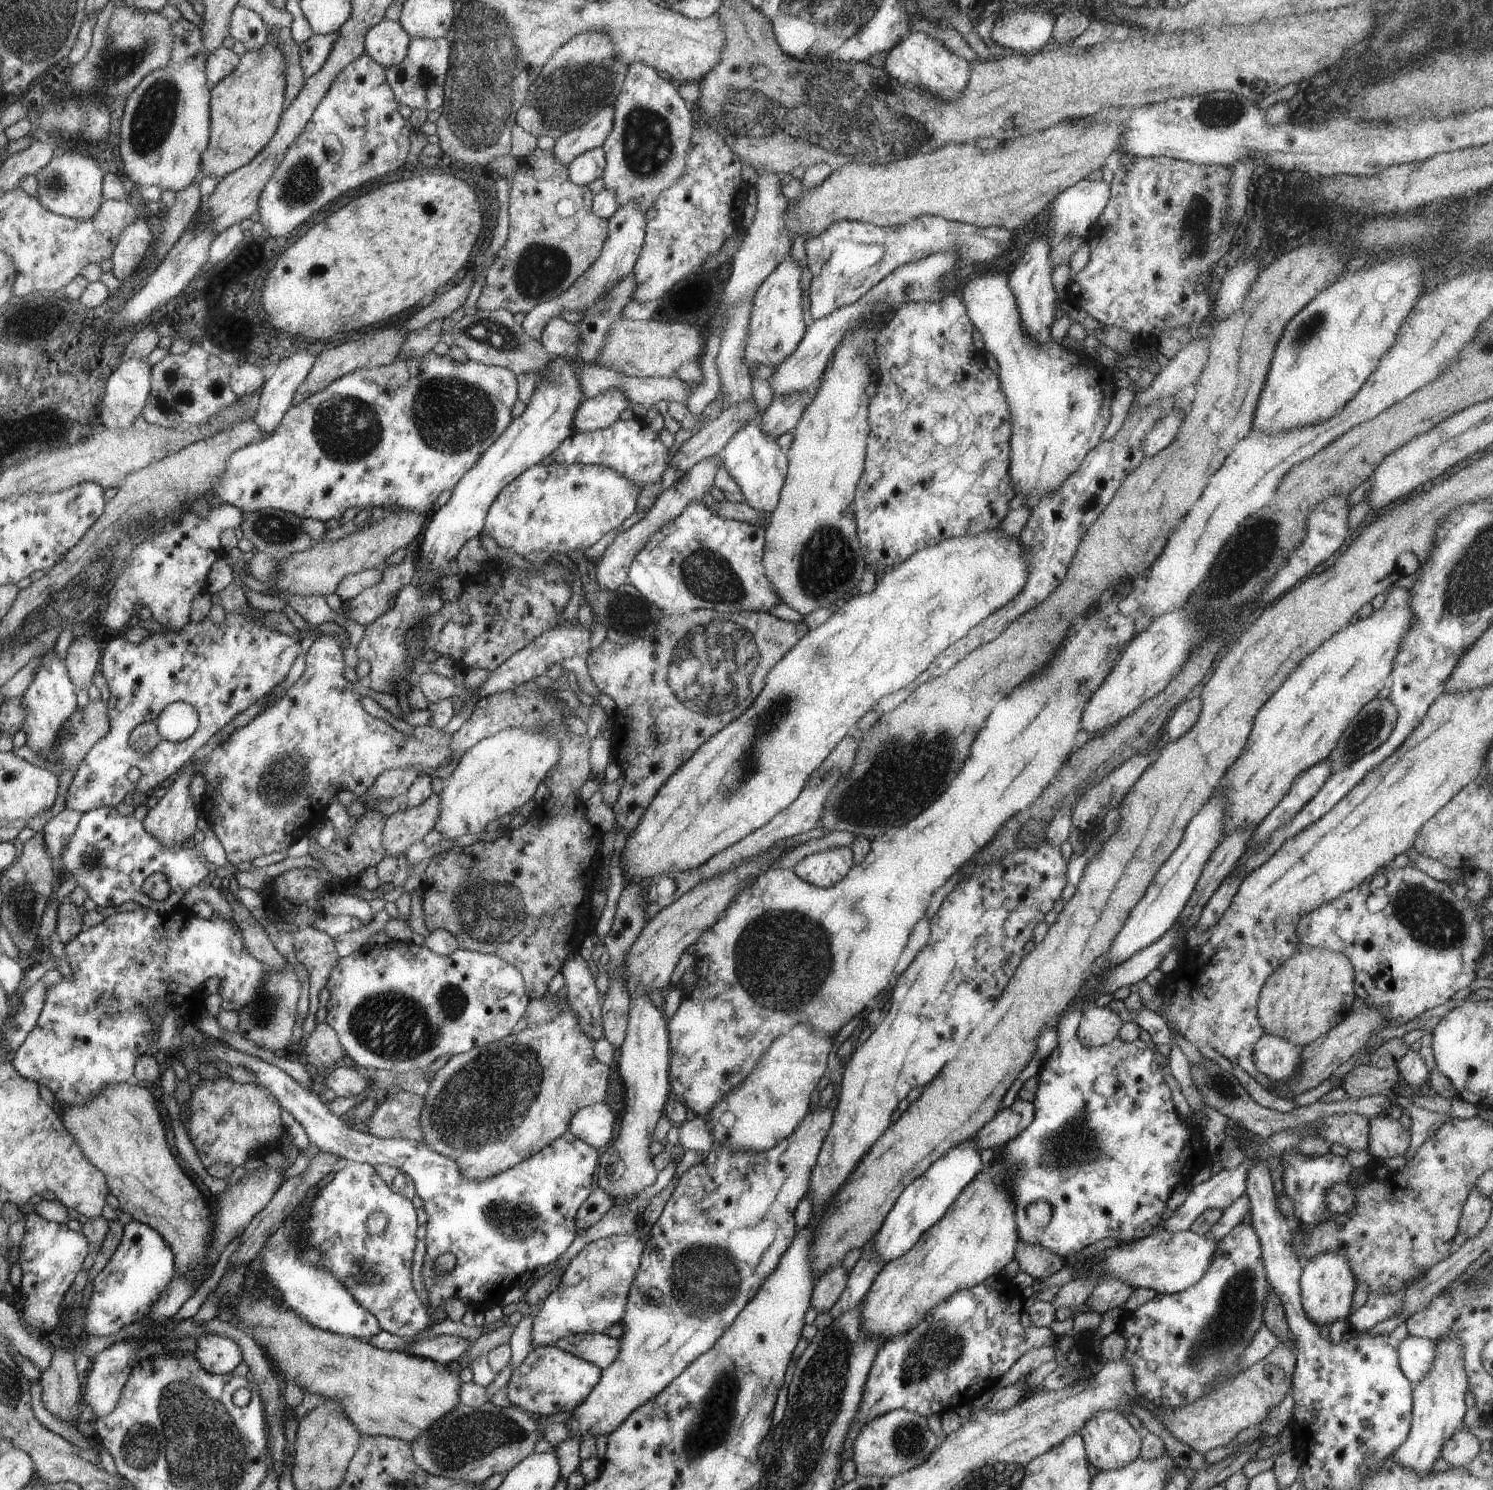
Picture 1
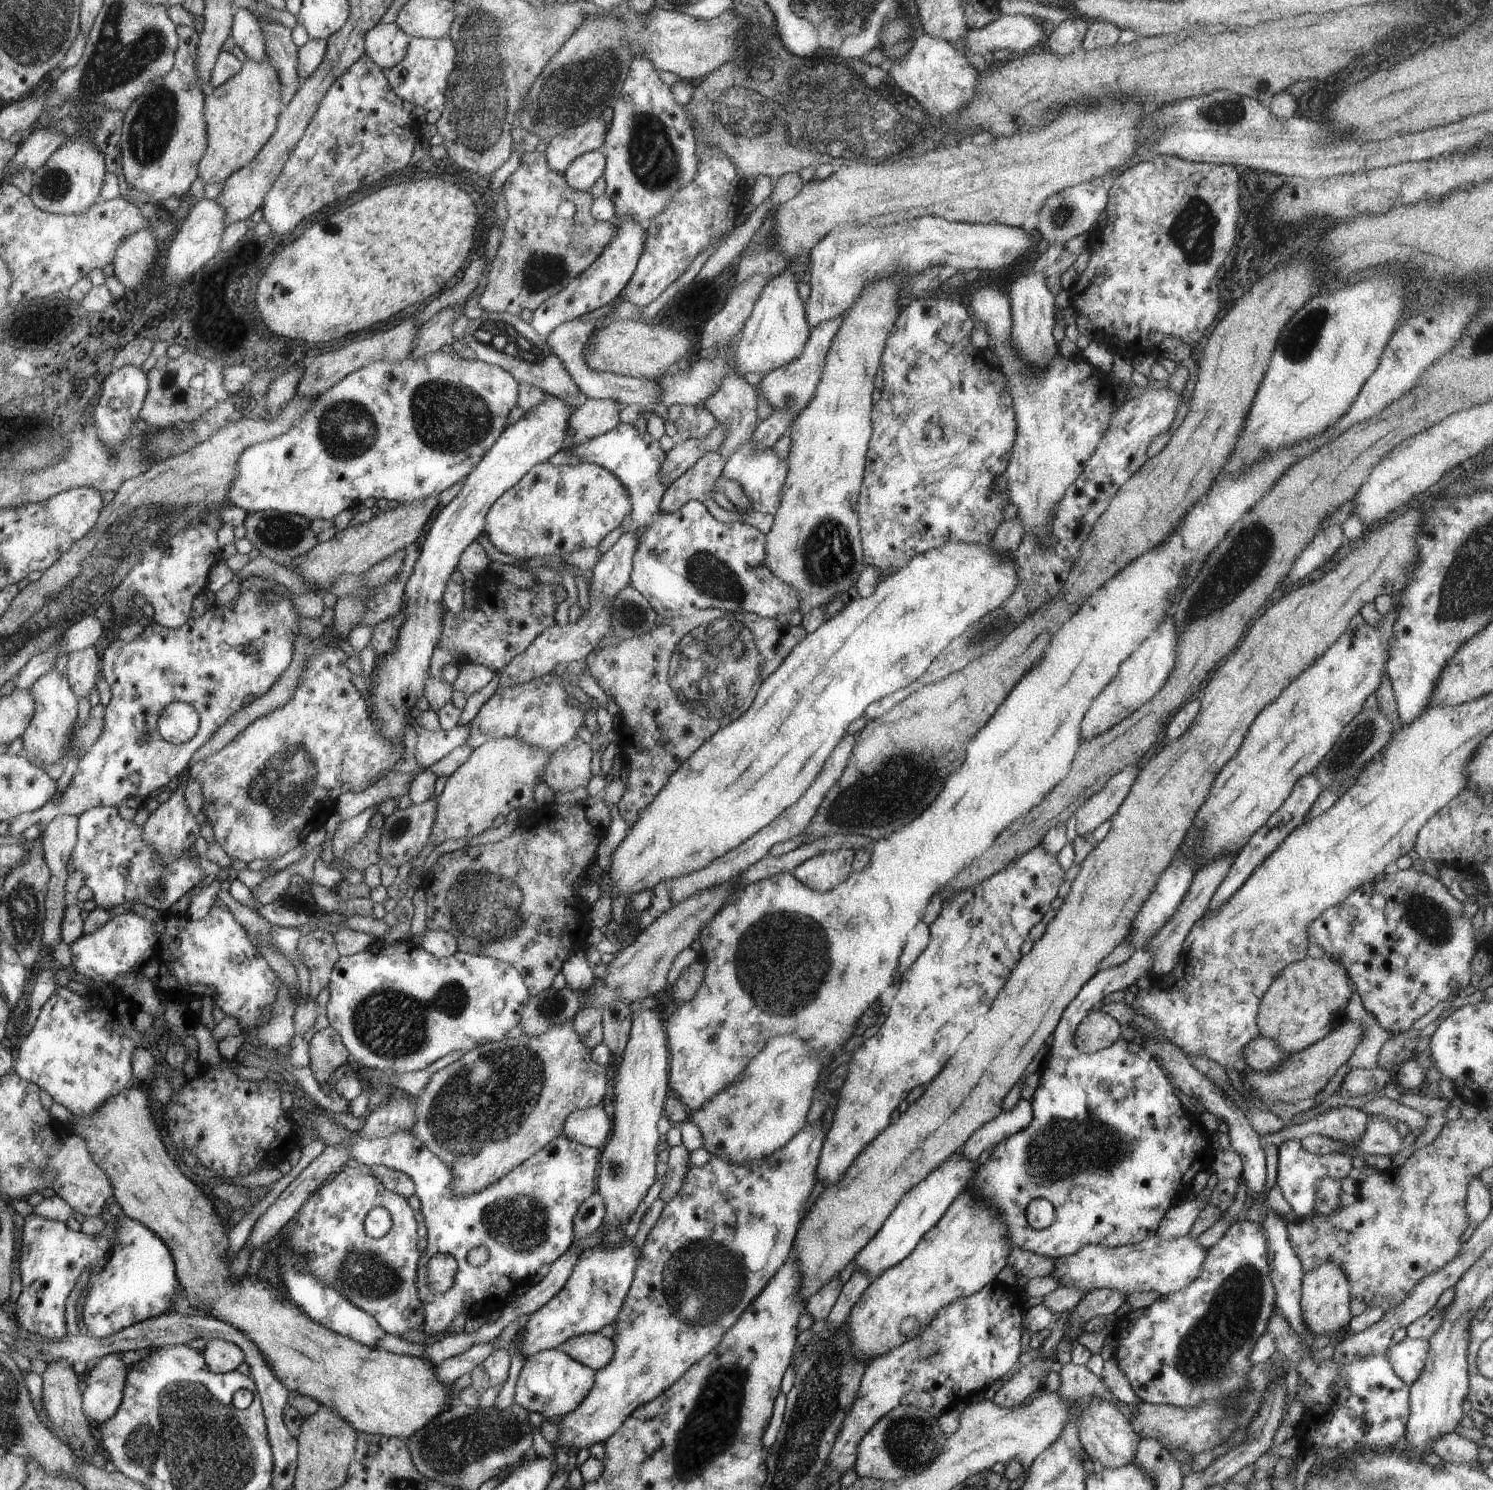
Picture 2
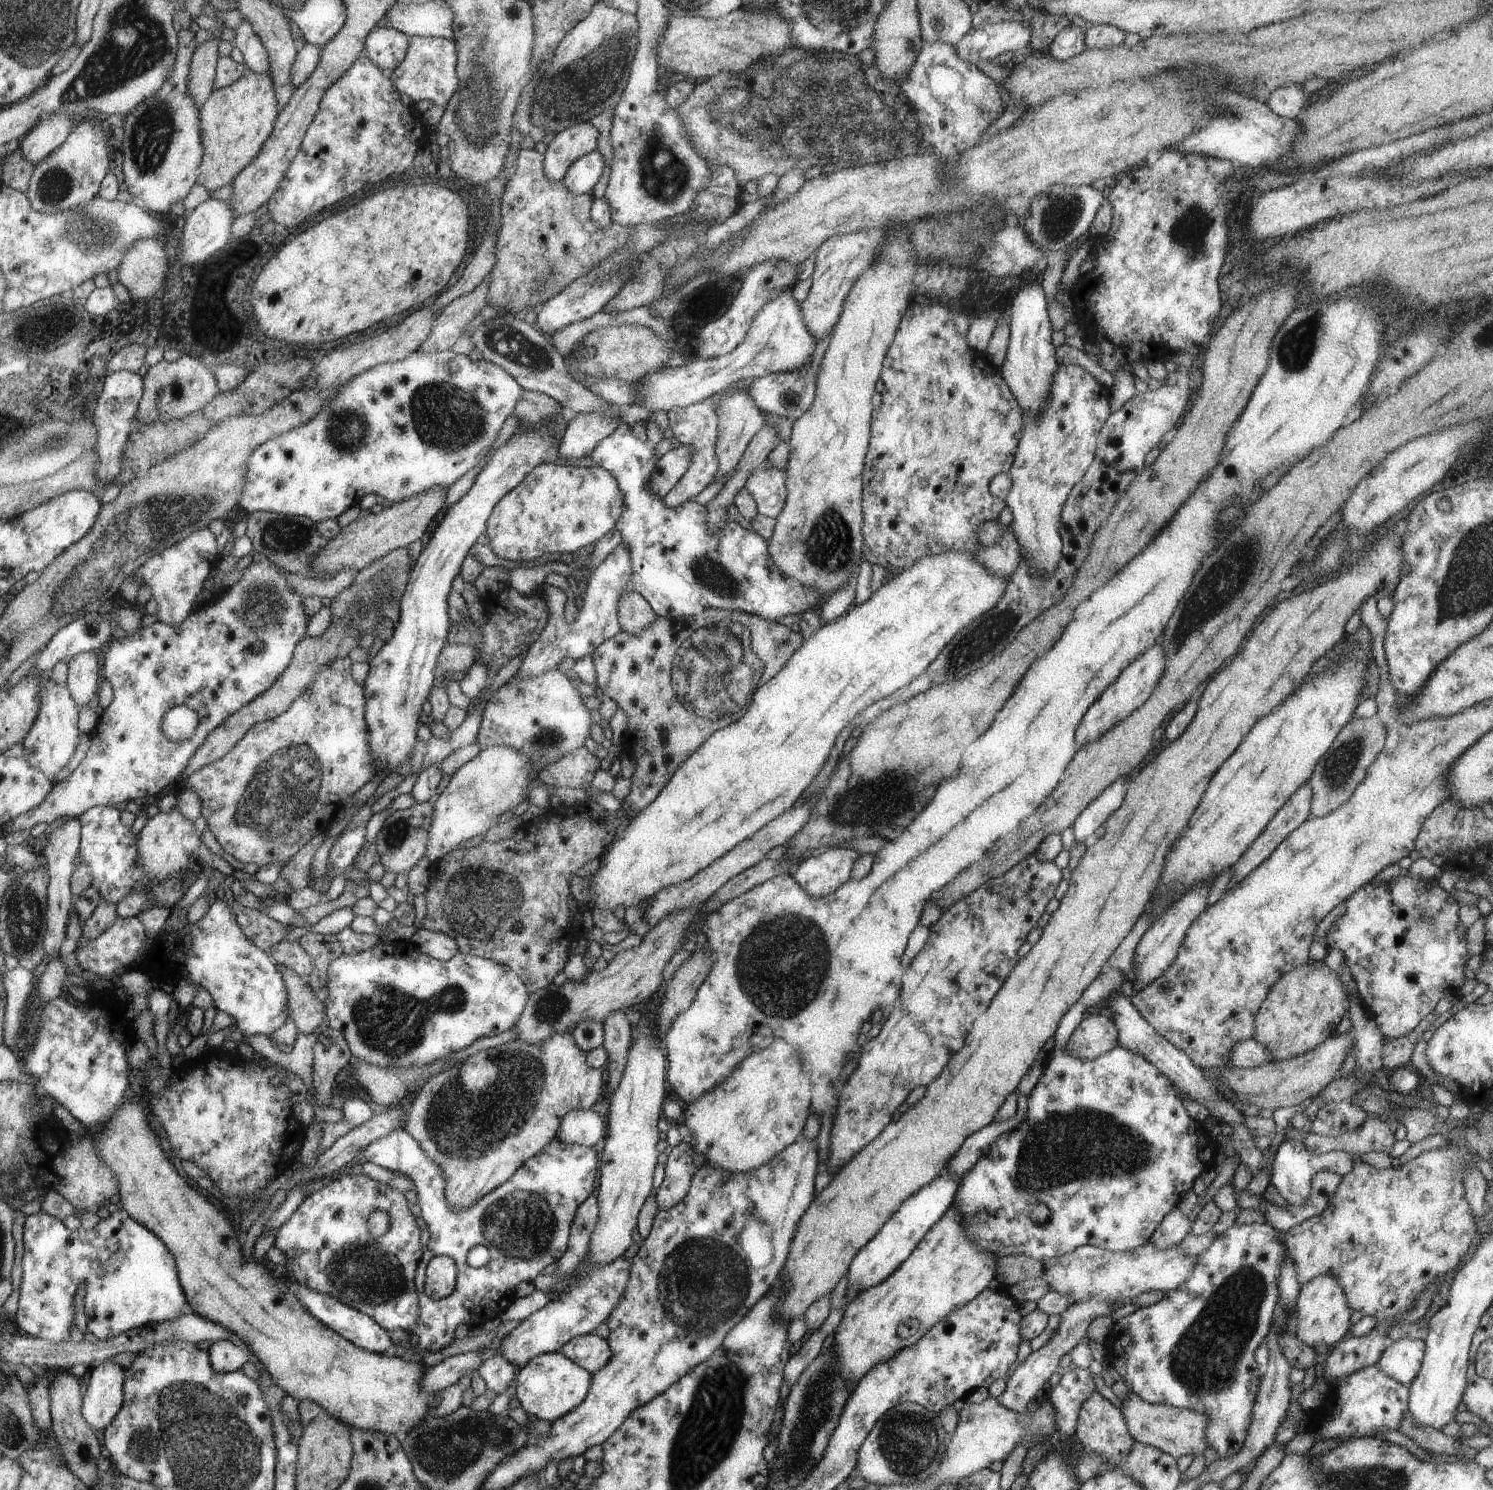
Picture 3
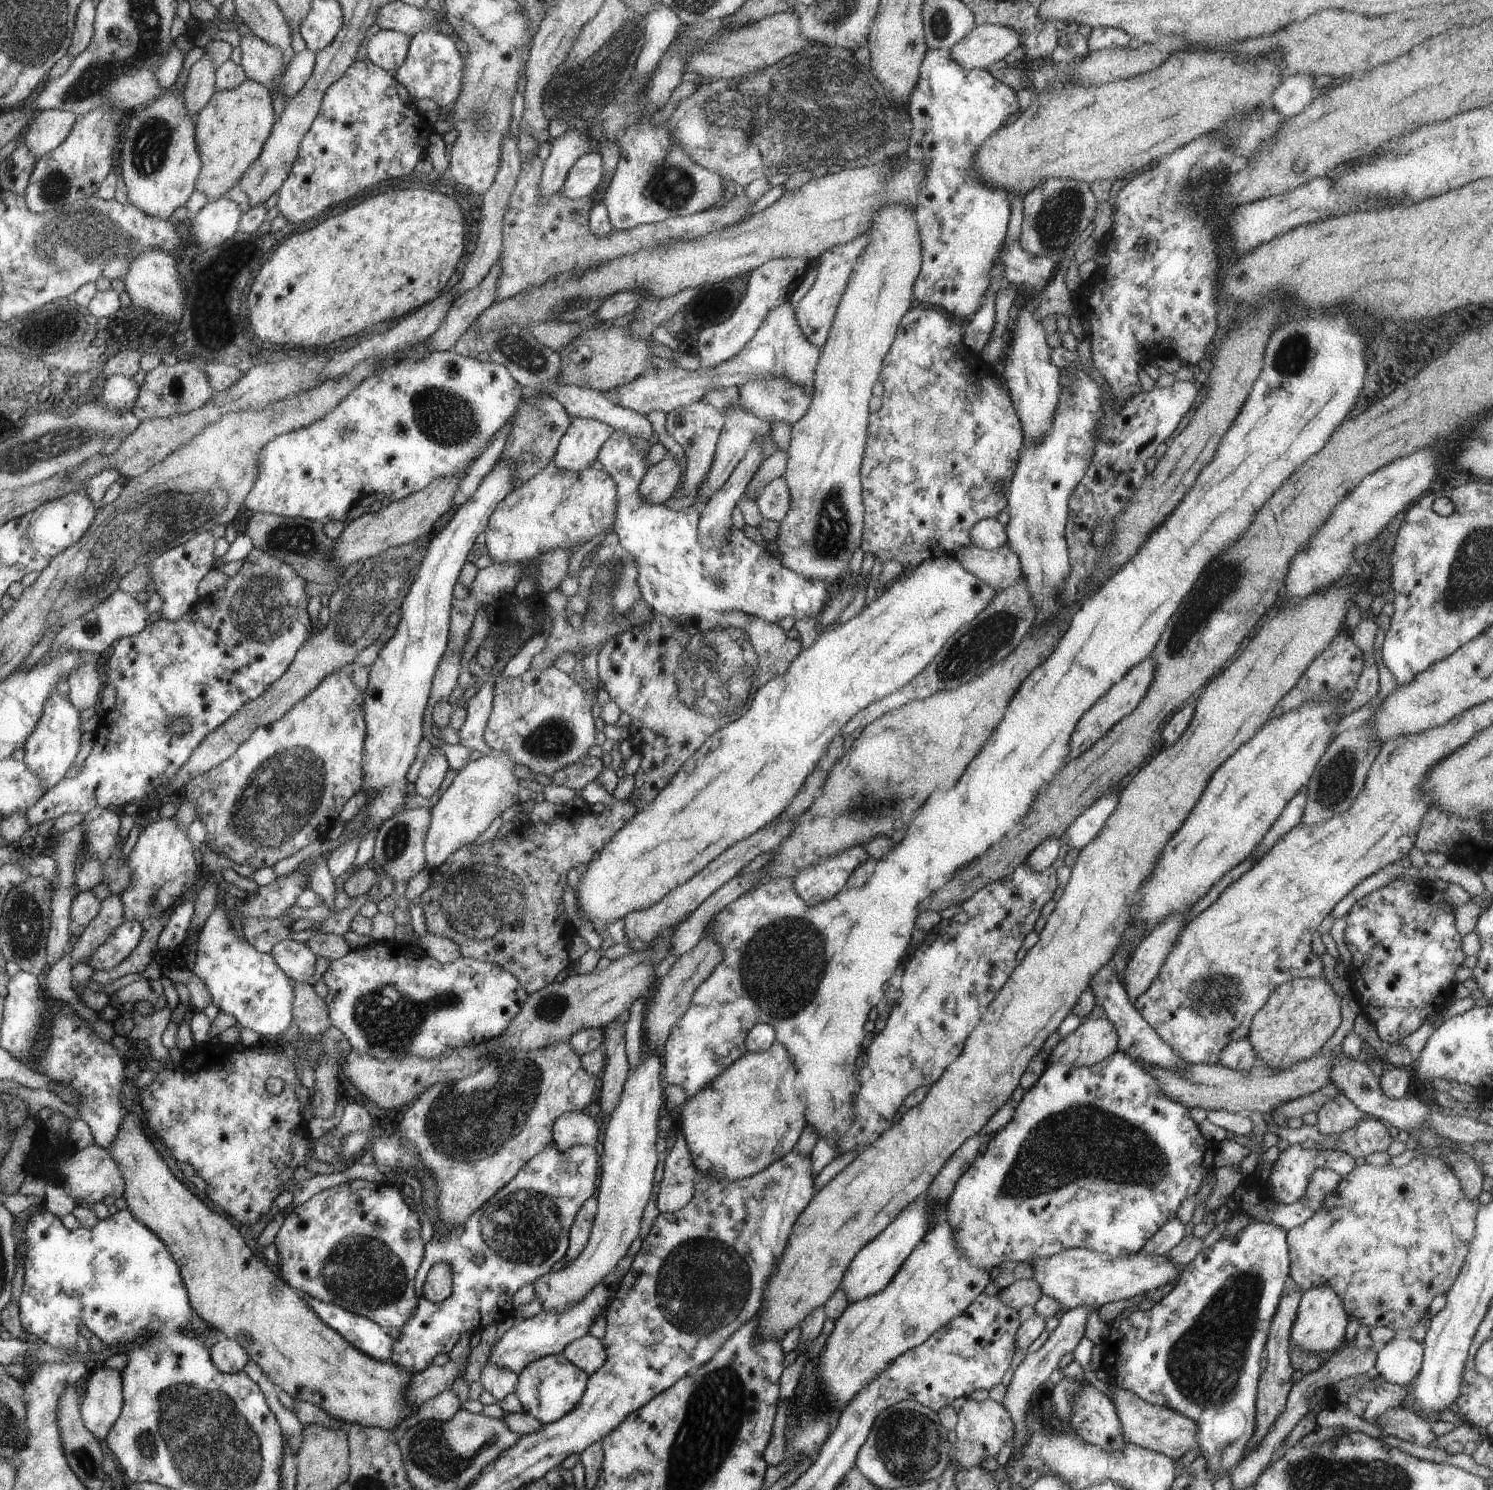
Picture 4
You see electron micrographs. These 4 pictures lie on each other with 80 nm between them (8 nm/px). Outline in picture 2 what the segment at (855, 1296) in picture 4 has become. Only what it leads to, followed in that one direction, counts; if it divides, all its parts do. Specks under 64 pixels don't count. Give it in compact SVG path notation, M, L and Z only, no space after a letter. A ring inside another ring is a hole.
M956 1153L948 1160L944 1161L936 1170L933 1170L926 1180L913 1186L895 1206L890 1216L881 1224L880 1230L858 1251L853 1258L856 1262L856 1270L866 1273L872 1281L878 1278L886 1269L893 1267L895 1264L902 1262L913 1250L914 1247L922 1240L922 1237L942 1218L946 1210L969 1186L969 1180L977 1171L978 1164L969 1161L965 1155Z

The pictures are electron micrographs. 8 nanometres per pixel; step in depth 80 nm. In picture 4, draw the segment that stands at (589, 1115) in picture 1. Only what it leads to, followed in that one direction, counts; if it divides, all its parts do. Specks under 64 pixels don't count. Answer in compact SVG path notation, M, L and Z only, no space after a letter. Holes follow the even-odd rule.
M586 1112L561 1114L553 1126L552 1143L562 1151L576 1145L595 1145L597 1138L598 1126Z

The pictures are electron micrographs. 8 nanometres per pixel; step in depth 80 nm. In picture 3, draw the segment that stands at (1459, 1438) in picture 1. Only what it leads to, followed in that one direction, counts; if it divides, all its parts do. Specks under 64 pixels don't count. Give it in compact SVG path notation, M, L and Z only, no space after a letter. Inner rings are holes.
M1406 1412L1402 1415L1401 1423L1397 1428L1404 1436L1412 1438L1422 1450L1427 1452L1443 1452L1449 1455L1463 1456L1472 1458L1477 1453L1476 1450L1460 1450L1458 1438L1445 1435L1442 1431L1434 1427L1423 1427L1417 1425L1413 1416Z

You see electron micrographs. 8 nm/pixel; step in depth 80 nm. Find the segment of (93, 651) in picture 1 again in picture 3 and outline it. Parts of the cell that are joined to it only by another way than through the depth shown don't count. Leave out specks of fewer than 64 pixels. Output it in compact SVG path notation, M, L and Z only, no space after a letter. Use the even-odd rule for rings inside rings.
M78 653L68 660L67 689L78 706L88 705L96 696L101 683L101 670L97 655Z

